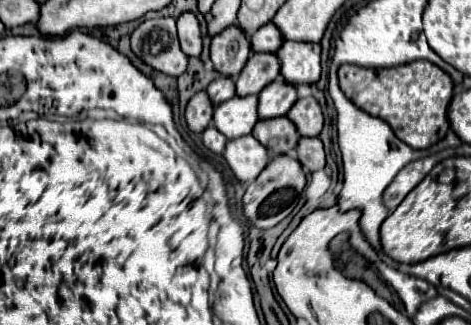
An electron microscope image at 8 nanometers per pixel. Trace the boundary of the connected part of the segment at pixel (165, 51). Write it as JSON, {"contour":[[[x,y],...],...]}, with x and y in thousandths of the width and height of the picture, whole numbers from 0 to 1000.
{"contour":[[[369,52],[301,65],[280,102],[280,157],[323,212],[365,237],[399,212],[399,169],[382,151]]]}

